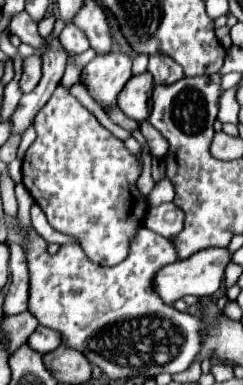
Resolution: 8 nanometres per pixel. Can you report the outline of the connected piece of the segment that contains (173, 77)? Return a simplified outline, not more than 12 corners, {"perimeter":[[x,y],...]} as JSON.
{"perimeter":[[154,54],[148,72],[156,84],[174,84],[184,72],[168,56]]}

